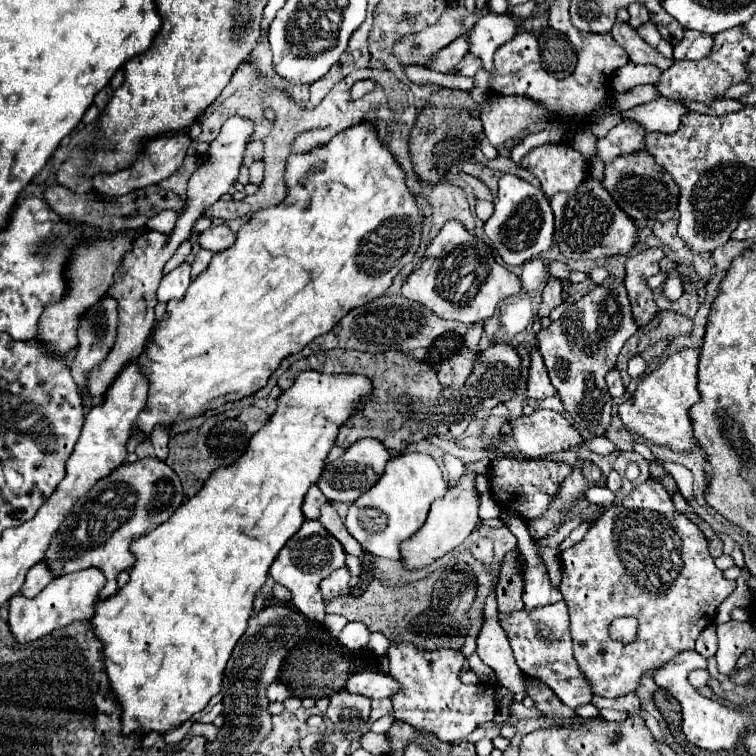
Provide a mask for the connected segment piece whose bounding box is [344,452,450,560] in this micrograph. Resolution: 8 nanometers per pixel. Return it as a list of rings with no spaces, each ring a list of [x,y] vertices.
[[[406,452],[388,460],[382,478],[378,478],[378,482],[368,492],[350,504],[344,524],[348,532],[360,542],[362,550],[374,556],[400,560],[398,544],[418,532],[428,516],[430,504],[444,496],[448,488],[450,484],[442,478],[442,470],[430,454]]]

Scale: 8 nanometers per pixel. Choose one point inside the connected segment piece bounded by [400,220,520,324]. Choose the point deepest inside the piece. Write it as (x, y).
(458, 279)

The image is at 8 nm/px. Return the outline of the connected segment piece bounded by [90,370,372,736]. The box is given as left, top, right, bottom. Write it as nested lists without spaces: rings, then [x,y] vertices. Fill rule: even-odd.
[[[314,370],[302,372],[296,378],[296,382],[292,384],[292,388],[288,388],[286,392],[280,394],[278,404],[276,404],[276,412],[270,416],[268,424],[260,432],[256,432],[256,436],[252,436],[250,448],[246,450],[242,460],[238,460],[238,464],[232,464],[230,468],[218,468],[218,472],[214,472],[214,476],[210,476],[210,480],[206,480],[206,484],[202,486],[202,492],[198,492],[198,496],[194,496],[194,500],[186,500],[174,512],[174,516],[170,516],[170,520],[166,524],[160,524],[154,532],[150,532],[150,534],[134,540],[134,544],[130,544],[130,552],[134,554],[136,562],[130,568],[128,584],[124,588],[120,588],[114,596],[110,596],[106,600],[98,600],[94,606],[94,616],[90,620],[94,636],[98,636],[98,640],[104,644],[102,660],[104,660],[104,668],[106,668],[112,692],[116,694],[116,698],[122,706],[122,734],[124,736],[130,736],[136,732],[138,734],[142,732],[142,736],[146,736],[150,732],[168,734],[170,730],[184,724],[194,714],[202,712],[206,708],[206,704],[210,702],[210,698],[220,692],[226,662],[228,662],[236,642],[240,640],[240,636],[244,634],[244,630],[248,626],[248,618],[252,614],[252,600],[254,600],[256,592],[264,586],[264,582],[268,578],[270,564],[274,562],[274,558],[278,556],[282,546],[288,542],[288,538],[292,538],[294,532],[298,532],[298,528],[304,522],[302,520],[302,496],[306,496],[308,488],[314,482],[318,482],[318,476],[324,470],[326,454],[332,450],[334,440],[338,436],[338,428],[348,420],[348,416],[354,414],[354,402],[362,400],[364,396],[370,396],[370,392],[372,392],[372,384],[366,376],[358,376],[358,374],[326,376],[326,374],[320,374]]]

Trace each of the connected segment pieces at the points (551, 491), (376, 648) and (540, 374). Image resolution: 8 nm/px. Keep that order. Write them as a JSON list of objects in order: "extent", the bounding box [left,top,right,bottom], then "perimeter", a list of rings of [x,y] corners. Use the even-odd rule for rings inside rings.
[{"extent":[490,460,572,520],"perimeter":[[[502,460],[492,464],[494,472],[490,474],[490,490],[496,504],[506,512],[514,514],[524,520],[536,520],[546,514],[552,500],[560,492],[562,482],[572,474],[572,468],[566,462],[552,462],[552,460],[534,460],[534,462],[520,462],[520,460]]]},{"extent":[369,632,389,656],"perimeter":[[[373,632],[369,639],[369,649],[377,656],[383,655],[388,649],[389,642],[380,632]]]},{"extent":[526,348,554,398],"perimeter":[[[530,348],[530,370],[528,370],[528,382],[526,382],[526,394],[528,398],[546,398],[554,396],[554,386],[550,384],[548,372],[544,368],[542,356],[538,348]]]}]

